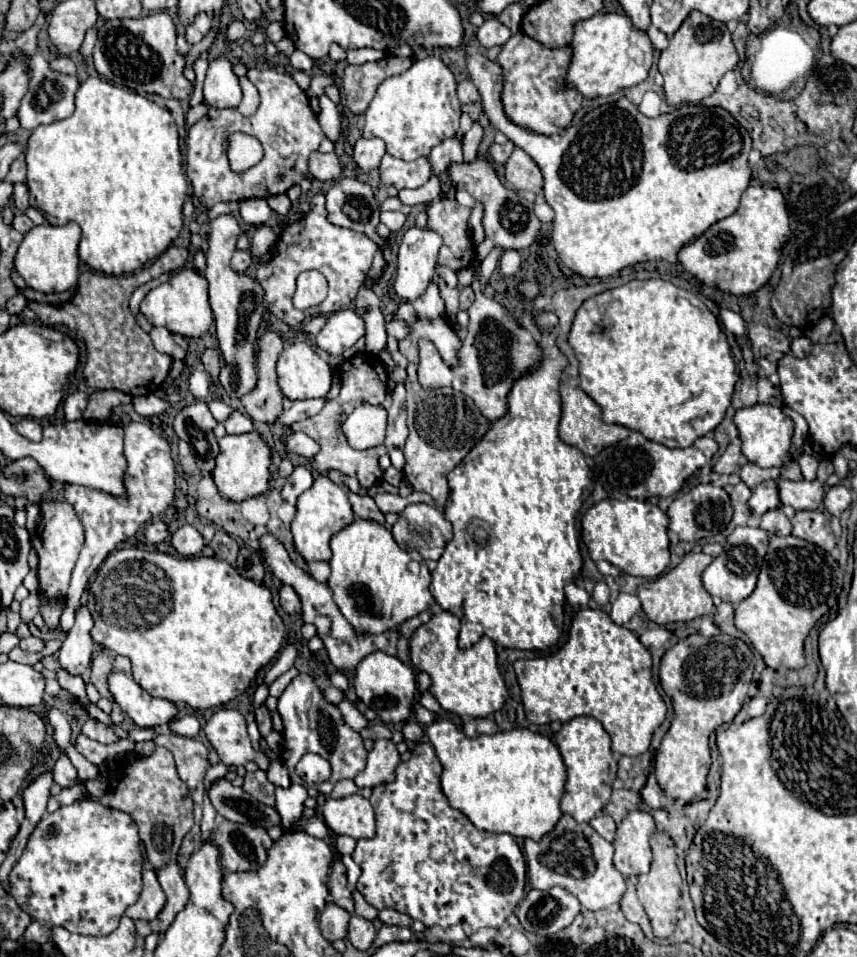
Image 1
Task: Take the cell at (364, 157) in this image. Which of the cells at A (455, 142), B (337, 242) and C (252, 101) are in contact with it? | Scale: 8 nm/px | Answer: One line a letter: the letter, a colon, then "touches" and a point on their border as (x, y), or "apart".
A: apart
B: apart
C: apart

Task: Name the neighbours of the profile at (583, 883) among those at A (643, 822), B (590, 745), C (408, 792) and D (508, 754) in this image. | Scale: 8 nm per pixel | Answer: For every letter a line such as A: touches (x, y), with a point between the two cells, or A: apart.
A: touches (613, 862)
B: touches (575, 819)
C: touches (525, 863)
D: touches (544, 833)

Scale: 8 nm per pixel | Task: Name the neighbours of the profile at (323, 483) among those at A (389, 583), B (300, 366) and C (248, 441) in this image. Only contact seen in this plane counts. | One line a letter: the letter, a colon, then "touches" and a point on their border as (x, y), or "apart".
A: touches (335, 533)
B: apart
C: apart

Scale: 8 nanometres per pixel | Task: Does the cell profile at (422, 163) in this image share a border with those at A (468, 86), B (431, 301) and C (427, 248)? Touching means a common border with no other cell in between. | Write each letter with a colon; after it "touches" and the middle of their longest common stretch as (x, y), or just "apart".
A: apart
B: apart
C: apart

